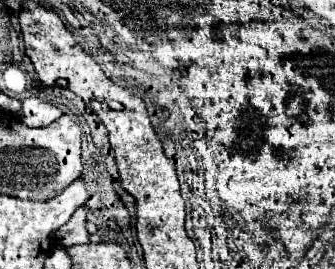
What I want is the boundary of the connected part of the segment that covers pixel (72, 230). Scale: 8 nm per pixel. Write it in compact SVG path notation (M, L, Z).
M79 208L71 220L59 228L59 232L53 234L53 240L57 240L57 244L61 246L73 246L73 244L87 244L91 242L91 234L85 228L87 218L85 218L85 208Z

